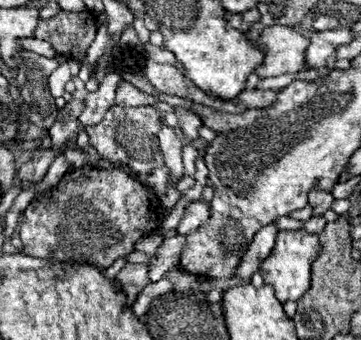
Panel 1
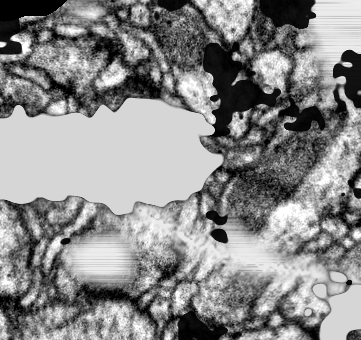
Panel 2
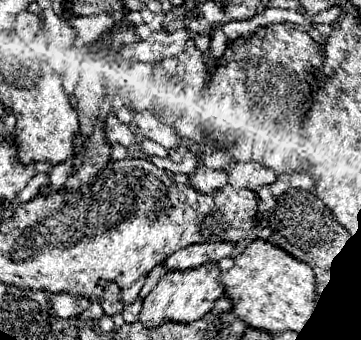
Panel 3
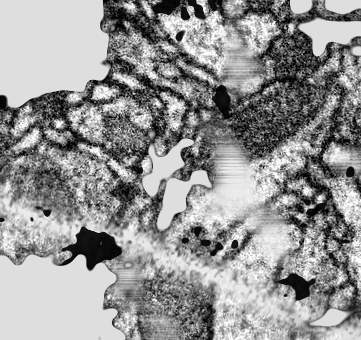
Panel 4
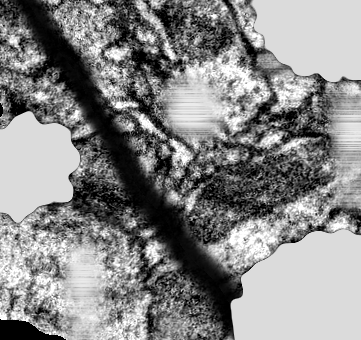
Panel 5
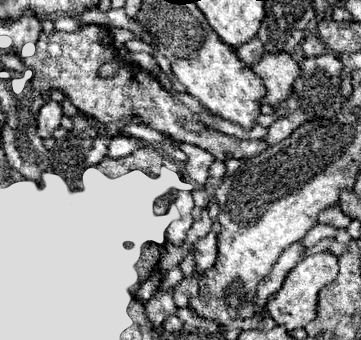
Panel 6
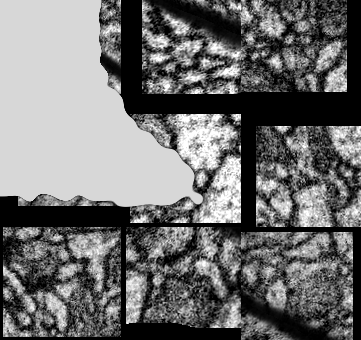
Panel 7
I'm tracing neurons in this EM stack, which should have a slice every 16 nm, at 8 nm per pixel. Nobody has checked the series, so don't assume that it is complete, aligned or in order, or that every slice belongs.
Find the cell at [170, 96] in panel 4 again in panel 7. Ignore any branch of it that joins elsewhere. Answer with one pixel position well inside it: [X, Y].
[249, 271]

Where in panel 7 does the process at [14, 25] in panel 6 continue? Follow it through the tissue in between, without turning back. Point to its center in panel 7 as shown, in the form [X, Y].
[91, 248]

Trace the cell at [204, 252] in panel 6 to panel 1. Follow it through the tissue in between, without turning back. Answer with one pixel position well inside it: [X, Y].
[197, 214]

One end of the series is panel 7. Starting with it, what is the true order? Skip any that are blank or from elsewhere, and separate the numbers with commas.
7, 1, 3, 2, 5, 4, 6

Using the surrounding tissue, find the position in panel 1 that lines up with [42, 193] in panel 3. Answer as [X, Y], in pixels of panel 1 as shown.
[272, 94]

